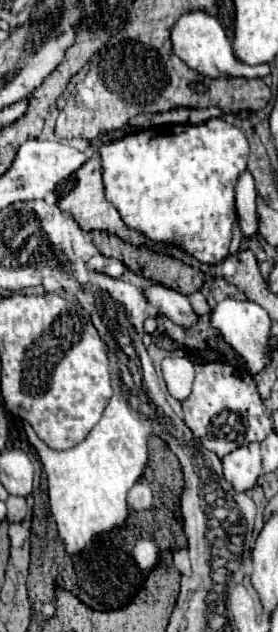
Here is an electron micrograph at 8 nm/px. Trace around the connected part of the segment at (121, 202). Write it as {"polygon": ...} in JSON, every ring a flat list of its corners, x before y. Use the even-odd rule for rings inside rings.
{"polygon":[[210,119,202,125,164,125,104,143,96,149,96,153,100,155,106,199,120,213,128,229,136,229,156,243,176,245,206,265,218,265,228,257,232,229,238,221,236,185,238,177,248,167,250,155,248,141,238,127,224,119]]}

